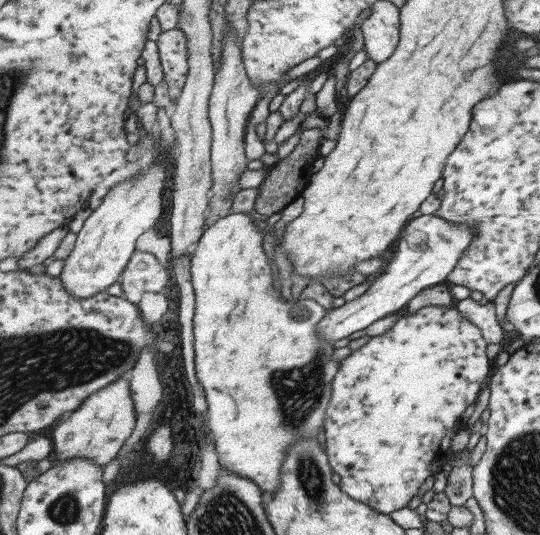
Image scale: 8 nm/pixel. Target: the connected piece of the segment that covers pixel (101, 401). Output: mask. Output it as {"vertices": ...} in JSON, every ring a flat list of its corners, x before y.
{"vertices":[[118,378,105,388,90,394,87,400,74,410,67,420,58,422,51,434,54,454,58,462,65,462,82,456,92,460,98,466,107,466,113,462,123,444,127,442,136,422,133,399,126,378]]}

